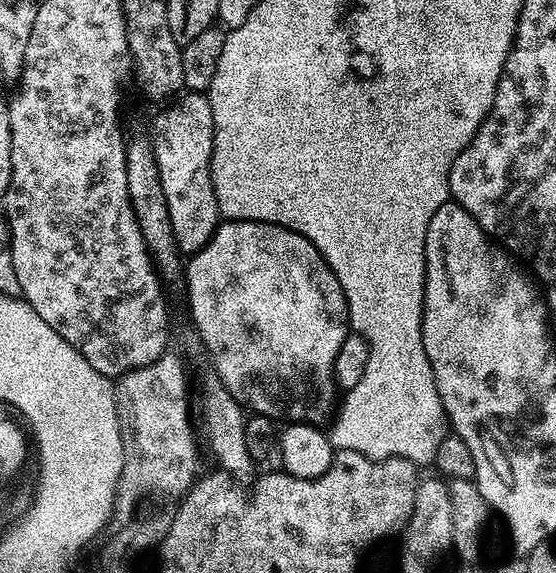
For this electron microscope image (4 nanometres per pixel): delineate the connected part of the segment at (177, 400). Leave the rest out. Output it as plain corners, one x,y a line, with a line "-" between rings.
166,354
160,356
153,364
148,364
142,368
136,368
135,370
125,373
124,376
116,381
115,391
117,393
117,417
119,418
119,426
121,427
125,457
123,458
123,470
121,471
121,478
119,480
119,486
117,487
117,497
113,503
113,516
115,520
118,520
118,525
124,526
134,519
135,513
133,513
133,511
140,506
141,499
143,499
148,492
153,496
174,496
174,498
180,498
193,487
199,476
199,471
197,472
197,440
193,437
192,426
189,425
189,392
185,389
185,364
179,357

